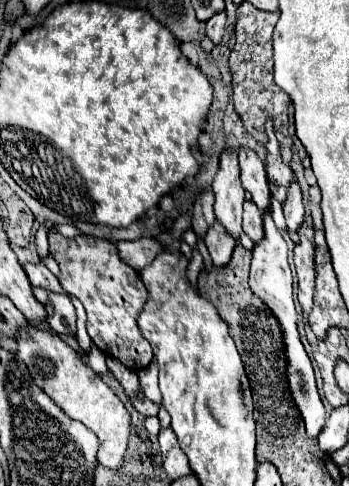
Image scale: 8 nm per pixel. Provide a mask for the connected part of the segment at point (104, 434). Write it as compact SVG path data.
M26 325L18 329L18 357L26 363L34 383L70 417L84 423L98 437L98 463L114 469L114 465L122 465L122 457L126 455L126 441L130 435L130 413L122 401L108 389L104 381L100 381L98 373L86 367L80 359L80 353L64 343L56 333L38 329L34 325Z

